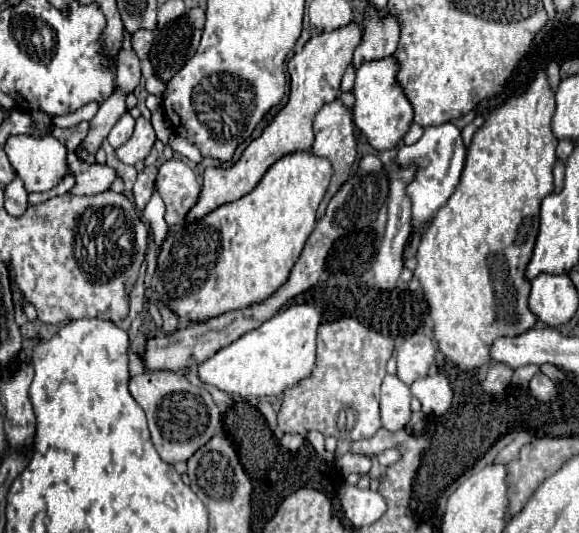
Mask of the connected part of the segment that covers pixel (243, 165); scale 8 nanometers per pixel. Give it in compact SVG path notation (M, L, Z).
M351 23L347 27L335 29L331 33L317 33L313 35L301 53L295 53L291 61L287 63L291 83L289 83L289 99L283 109L277 111L277 115L271 119L271 123L263 129L263 133L253 139L245 151L241 153L239 161L231 167L207 167L203 173L203 187L197 203L191 207L191 211L185 217L185 223L193 223L203 219L213 209L237 201L243 195L247 195L259 179L265 175L265 171L283 155L293 151L307 151L311 149L311 143L315 141L313 133L313 117L319 113L319 107L325 103L331 103L341 93L341 77L347 69L347 65L353 59L353 51L361 41L361 27Z

